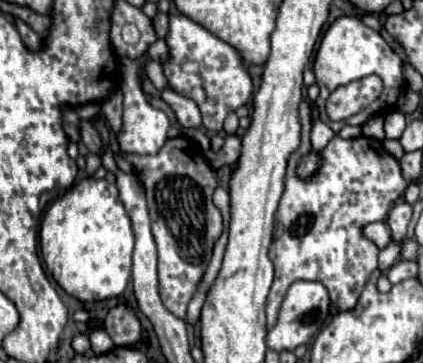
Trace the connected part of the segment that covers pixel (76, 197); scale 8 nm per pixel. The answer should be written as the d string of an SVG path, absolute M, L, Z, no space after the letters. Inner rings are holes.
M82 179L56 199L40 229L40 251L48 273L72 297L86 301L106 301L118 297L132 275L134 233L126 209L118 199L116 185L106 179Z

